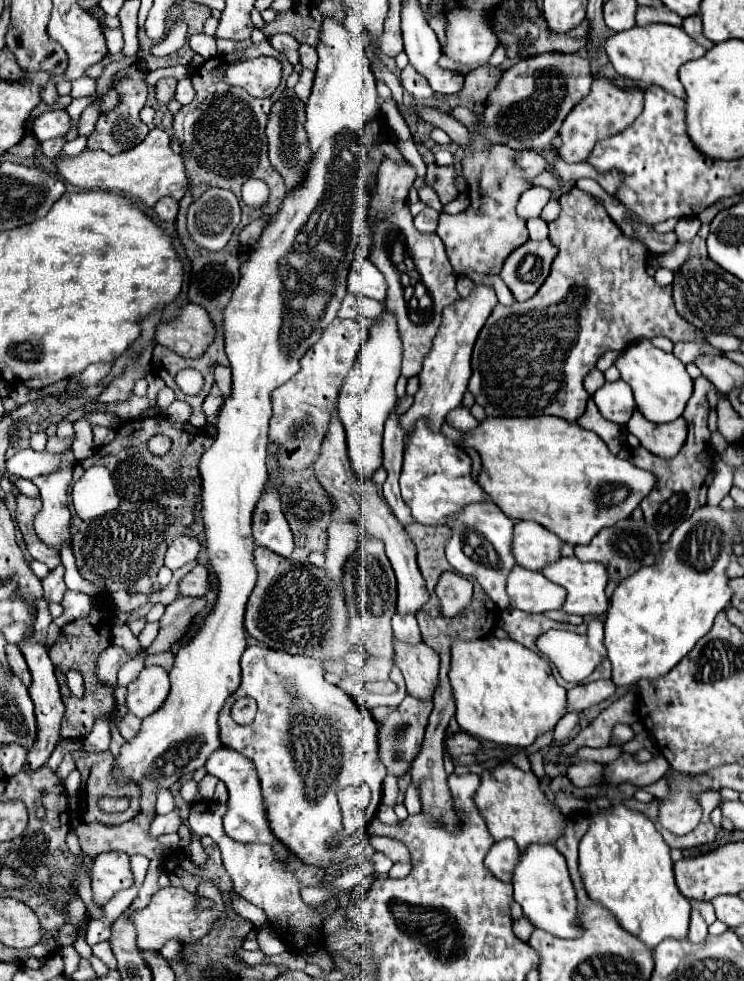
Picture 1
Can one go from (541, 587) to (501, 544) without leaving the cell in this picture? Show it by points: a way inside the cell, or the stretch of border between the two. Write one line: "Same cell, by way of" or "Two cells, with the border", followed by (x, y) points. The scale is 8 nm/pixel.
Two cells, with the border (510, 606), (510, 598), (508, 592), (506, 591), (507, 580), (509, 579), (510, 571), (513, 571), (513, 568), (517, 564)

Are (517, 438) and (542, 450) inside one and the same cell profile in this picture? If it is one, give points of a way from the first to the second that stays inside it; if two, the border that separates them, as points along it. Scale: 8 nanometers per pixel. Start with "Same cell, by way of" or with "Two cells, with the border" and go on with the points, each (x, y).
Same cell, by way of (530, 449)

